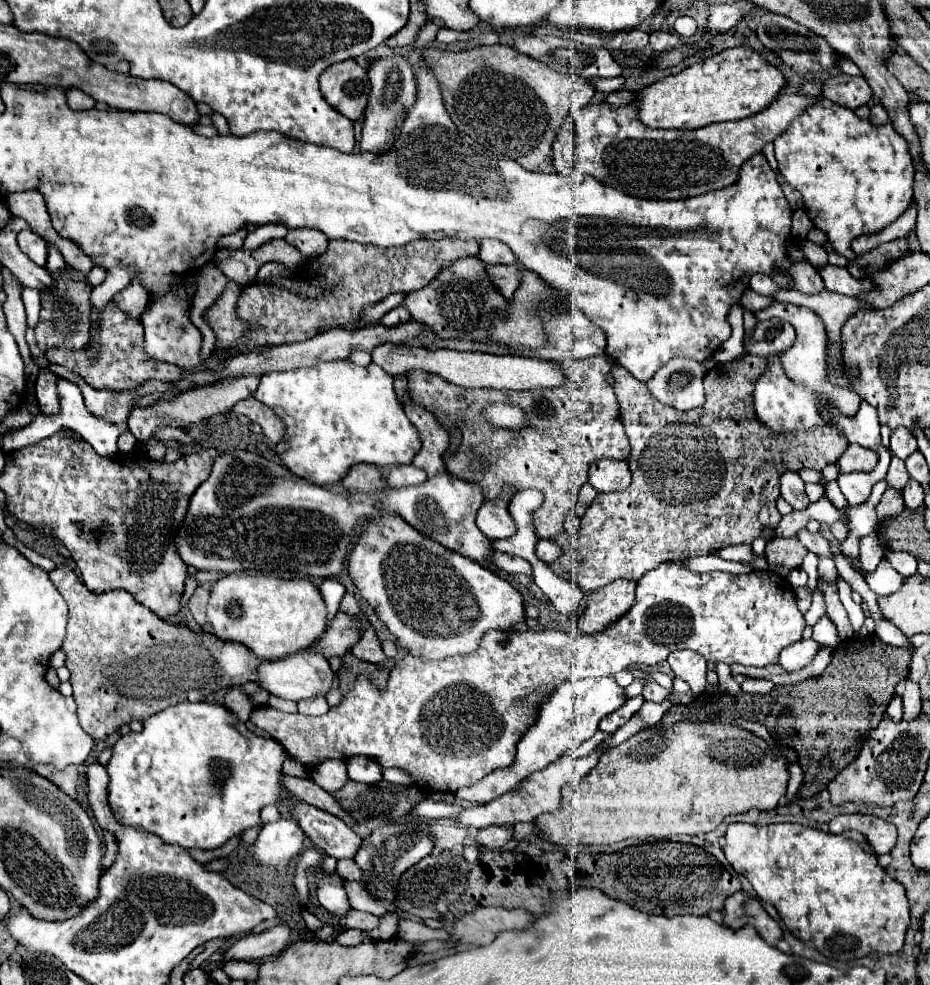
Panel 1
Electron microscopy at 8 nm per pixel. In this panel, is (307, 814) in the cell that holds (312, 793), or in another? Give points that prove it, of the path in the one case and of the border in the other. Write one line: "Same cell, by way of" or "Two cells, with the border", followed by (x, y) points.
Two cells, with the border (291, 800), (306, 801), (327, 813), (336, 815), (346, 824), (349, 824)

